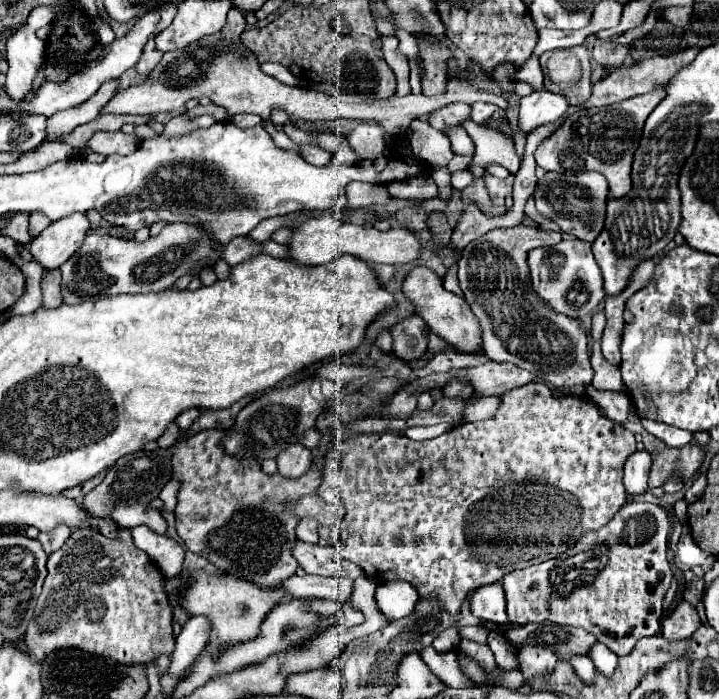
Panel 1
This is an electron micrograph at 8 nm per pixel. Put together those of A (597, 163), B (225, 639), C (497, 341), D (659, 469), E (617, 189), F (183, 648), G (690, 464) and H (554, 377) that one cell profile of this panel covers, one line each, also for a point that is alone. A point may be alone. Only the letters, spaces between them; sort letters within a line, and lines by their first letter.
A E
B
C H
D G
F

